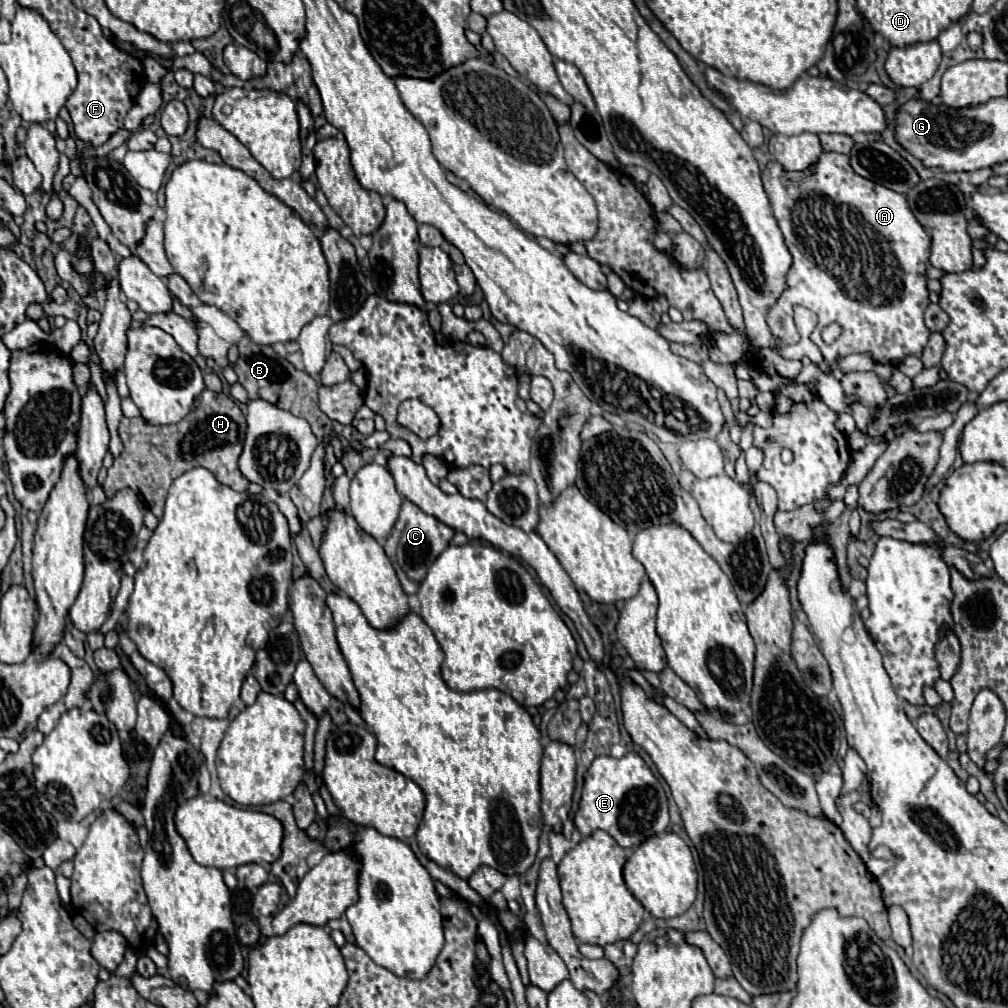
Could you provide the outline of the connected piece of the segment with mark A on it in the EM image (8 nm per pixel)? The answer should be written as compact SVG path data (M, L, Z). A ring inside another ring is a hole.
M821 153L817 163L807 171L787 171L779 161L769 161L763 171L763 185L793 255L793 267L787 273L789 289L783 291L777 305L771 307L767 315L773 337L785 345L799 343L793 307L803 305L819 317L811 341L821 349L825 363L849 353L869 353L875 361L893 365L899 365L907 355L919 357L929 339L929 329L923 323L923 313L929 305L925 287L929 235L911 213L905 195L857 175L849 165L849 157L843 153ZM833 321L839 323L843 331L833 345L827 345L821 339L821 331Z

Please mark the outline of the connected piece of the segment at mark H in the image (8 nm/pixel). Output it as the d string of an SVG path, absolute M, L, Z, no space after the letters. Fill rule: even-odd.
M205 389L199 409L195 413L189 413L175 425L155 427L137 417L123 417L119 425L119 437L123 441L123 453L107 469L103 491L107 499L111 499L111 495L125 487L139 489L139 493L147 501L147 507L157 519L163 517L163 503L169 485L189 469L205 467L219 479L219 483L231 487L233 491L245 491L249 485L237 467L245 439L245 415L225 393Z

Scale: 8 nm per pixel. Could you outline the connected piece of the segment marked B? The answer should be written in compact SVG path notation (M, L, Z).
M249 337L239 339L237 349L239 349L239 359L233 365L233 369L235 369L237 377L239 377L239 383L247 389L249 399L261 397L261 399L273 403L279 409L291 411L293 415L307 419L313 433L319 439L333 431L333 421L327 415L323 415L323 411L319 411L319 407L317 407L317 389L319 389L319 385L317 385L317 381L313 377L309 377L305 371L297 371L287 359L279 357L273 351L273 347L257 345Z

